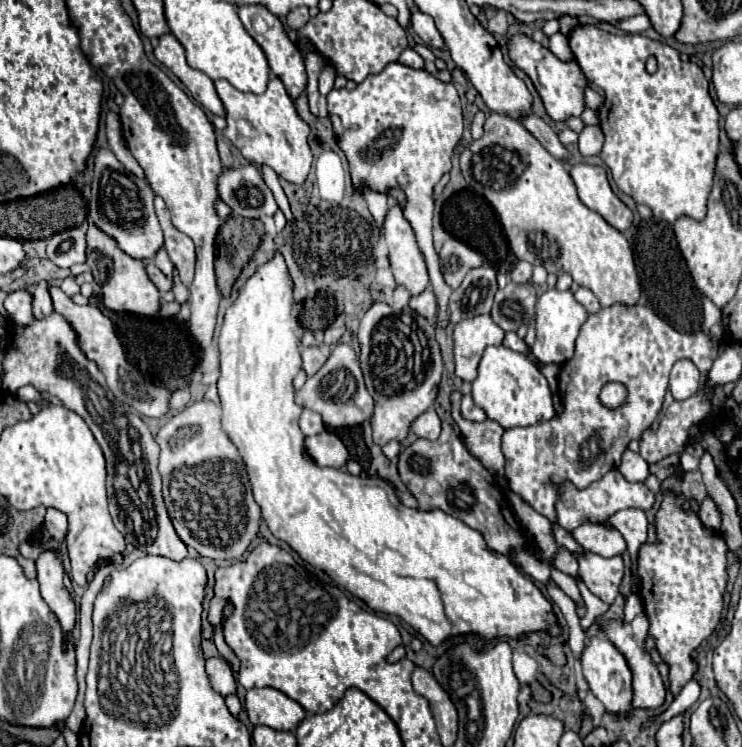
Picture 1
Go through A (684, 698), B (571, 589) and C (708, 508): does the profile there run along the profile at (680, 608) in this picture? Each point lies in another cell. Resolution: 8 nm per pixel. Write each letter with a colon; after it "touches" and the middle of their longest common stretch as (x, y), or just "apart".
A: touches (683, 686)
B: apart
C: touches (704, 525)

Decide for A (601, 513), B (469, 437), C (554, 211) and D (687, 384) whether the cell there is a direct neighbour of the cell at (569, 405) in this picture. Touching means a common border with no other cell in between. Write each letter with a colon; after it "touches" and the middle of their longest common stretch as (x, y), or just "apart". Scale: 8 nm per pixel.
A: touches (578, 489)
B: touches (503, 456)
C: touches (623, 303)
D: touches (682, 359)

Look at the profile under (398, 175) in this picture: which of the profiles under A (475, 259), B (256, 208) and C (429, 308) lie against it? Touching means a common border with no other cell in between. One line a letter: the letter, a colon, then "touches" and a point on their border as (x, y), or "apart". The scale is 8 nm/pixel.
A: touches (442, 274)
B: apart
C: touches (436, 300)

